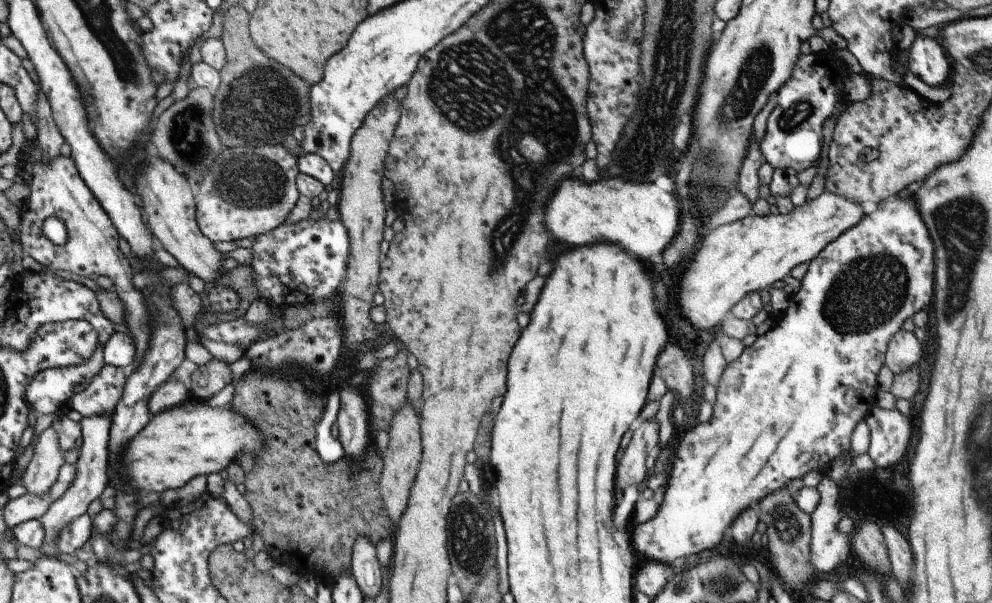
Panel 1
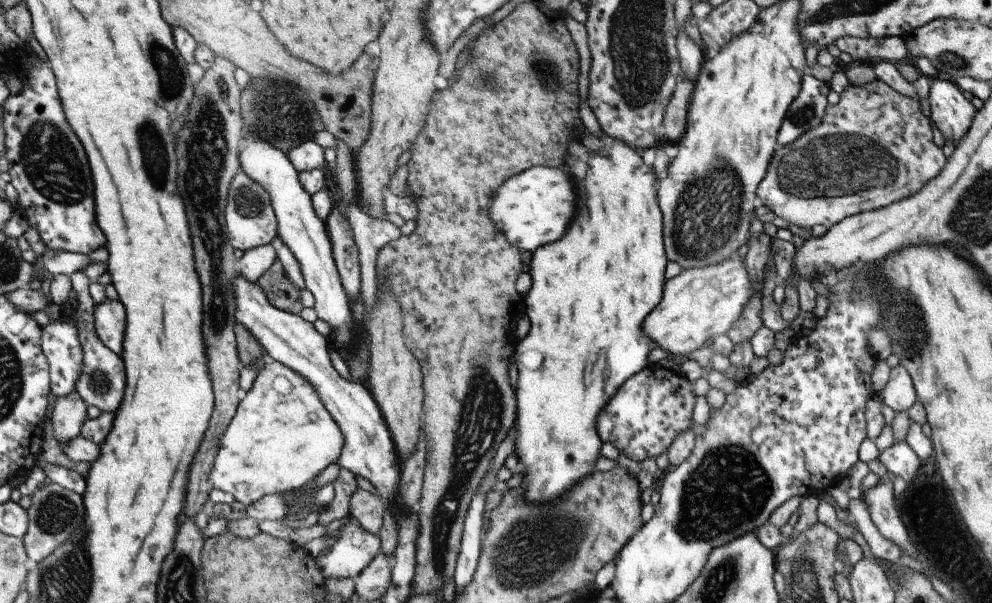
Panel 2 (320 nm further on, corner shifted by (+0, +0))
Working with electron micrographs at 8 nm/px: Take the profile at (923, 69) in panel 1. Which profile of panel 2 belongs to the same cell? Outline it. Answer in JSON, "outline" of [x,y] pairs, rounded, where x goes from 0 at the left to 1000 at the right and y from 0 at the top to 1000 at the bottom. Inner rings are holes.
{"outline":[[[953,128],[936,129],[936,156],[939,202],[945,231],[969,232],[984,184],[977,166],[971,163],[964,139]]]}

